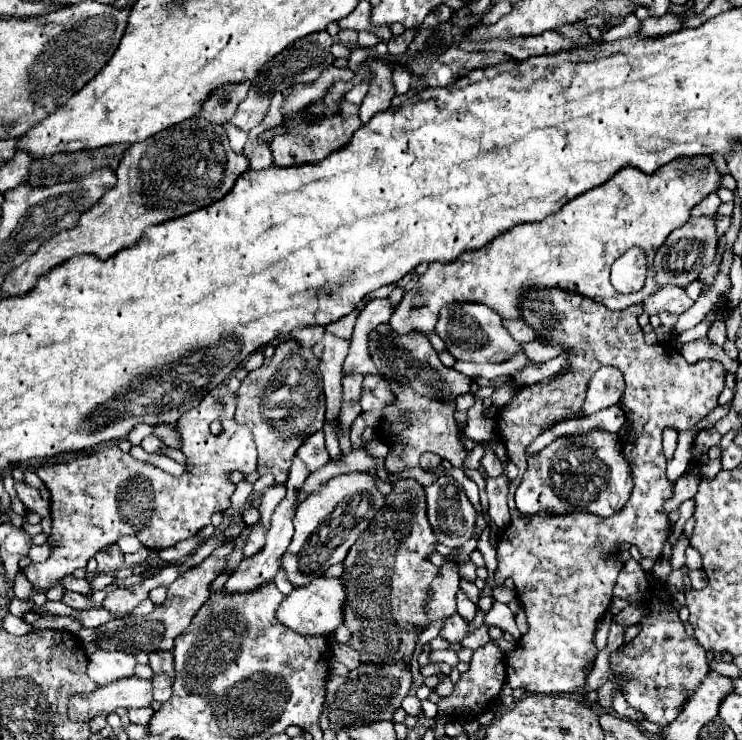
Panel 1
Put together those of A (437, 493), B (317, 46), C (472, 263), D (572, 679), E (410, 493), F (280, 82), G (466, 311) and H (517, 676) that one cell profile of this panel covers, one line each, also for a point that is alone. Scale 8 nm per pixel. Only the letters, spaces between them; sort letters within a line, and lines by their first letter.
A
B F
C
D H
E
G

